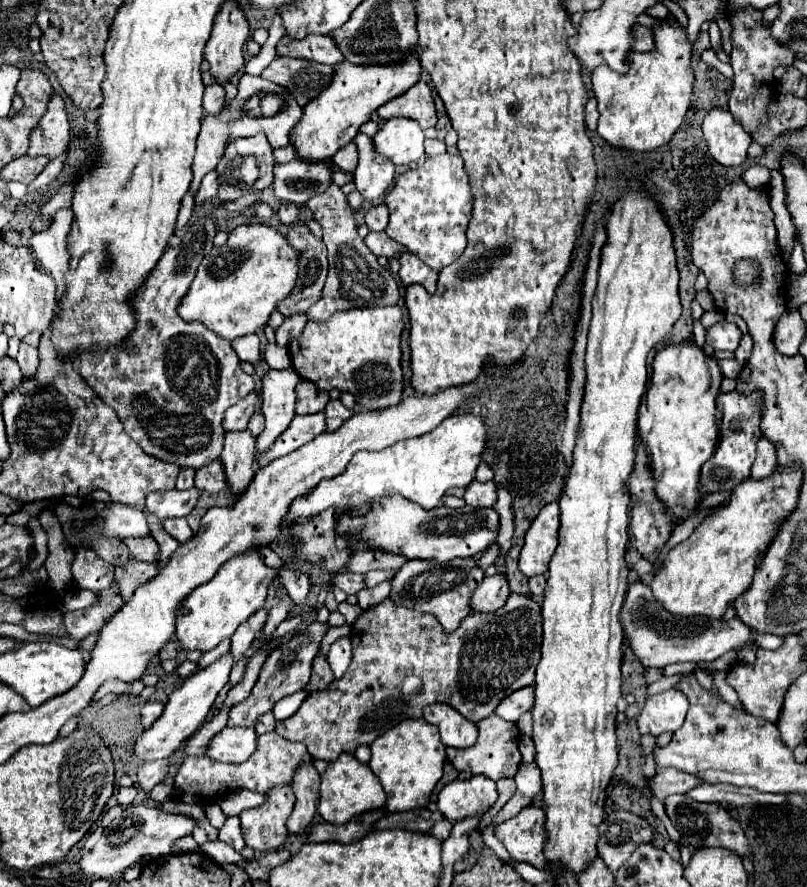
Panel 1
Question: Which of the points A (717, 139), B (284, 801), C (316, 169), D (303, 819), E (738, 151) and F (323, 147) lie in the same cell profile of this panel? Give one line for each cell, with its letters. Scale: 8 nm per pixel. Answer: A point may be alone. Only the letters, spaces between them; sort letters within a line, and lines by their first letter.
A E
B
C
D
F

